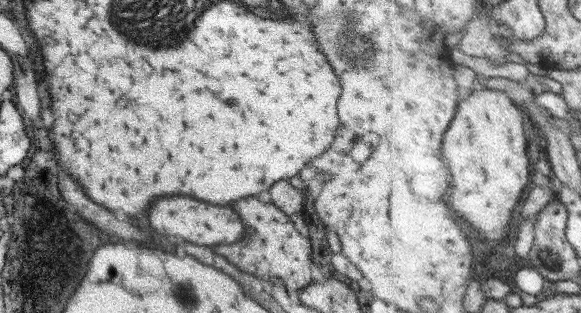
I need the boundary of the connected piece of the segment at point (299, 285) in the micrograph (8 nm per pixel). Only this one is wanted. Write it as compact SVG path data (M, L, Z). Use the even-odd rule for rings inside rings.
M256 196L233 201L230 206L240 216L245 226L246 236L243 244L246 247L241 249L241 244L235 244L231 246L231 254L229 254L229 246L225 246L225 252L223 252L223 244L215 245L217 254L227 258L241 271L248 272L259 279L269 282L279 279L287 290L299 291L313 282L311 269L309 269L309 264L312 262L311 240L303 237L295 229L287 214L273 203L263 202Z

